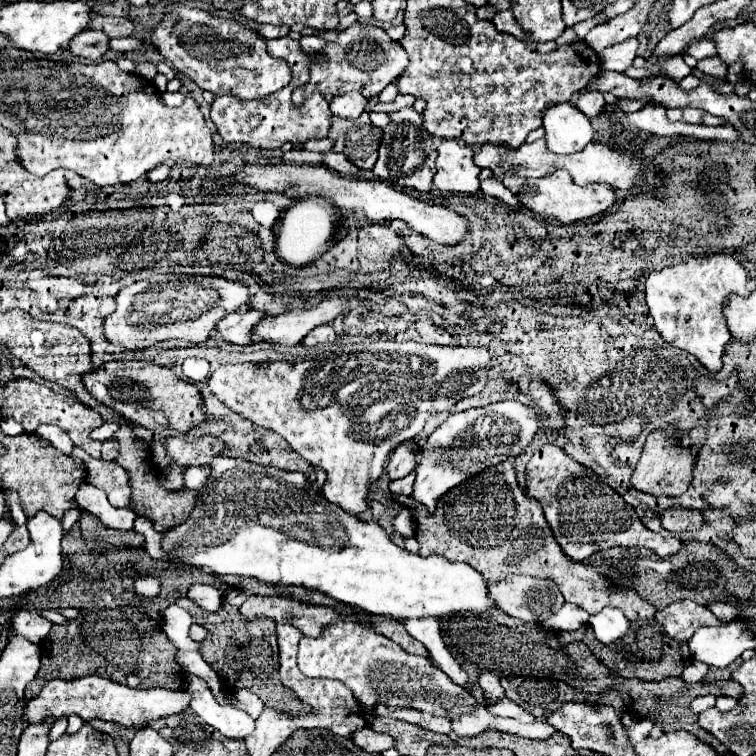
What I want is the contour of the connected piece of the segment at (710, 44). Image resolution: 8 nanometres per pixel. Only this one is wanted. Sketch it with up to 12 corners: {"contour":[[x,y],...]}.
{"contour":[[700,39],[688,45],[694,59],[716,57],[716,43]]}

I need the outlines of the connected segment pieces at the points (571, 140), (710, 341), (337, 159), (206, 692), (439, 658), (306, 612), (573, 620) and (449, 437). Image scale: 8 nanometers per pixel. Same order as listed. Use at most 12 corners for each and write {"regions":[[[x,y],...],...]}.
{"regions":[[[572,103],[548,107],[548,149],[578,153],[594,139],[590,119]],[[732,255],[646,277],[654,329],[722,369],[722,305],[750,295]],[[324,153],[324,165],[356,177],[360,169],[346,155]],[[184,675],[190,707],[230,739],[246,739],[254,719],[220,705],[206,681]],[[434,617],[398,619],[430,659],[466,687],[468,675],[446,649]],[[252,595],[240,613],[290,623],[306,637],[340,615],[330,607]],[[576,605],[564,607],[542,623],[544,629],[574,631],[588,623],[588,613]],[[516,401],[450,415],[410,497],[434,515],[472,475],[520,455],[538,417]]]}

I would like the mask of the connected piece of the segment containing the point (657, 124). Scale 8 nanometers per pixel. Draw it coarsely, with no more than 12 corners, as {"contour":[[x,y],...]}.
{"contour":[[648,103],[628,121],[654,135],[738,141],[726,127],[672,123],[666,107]]}

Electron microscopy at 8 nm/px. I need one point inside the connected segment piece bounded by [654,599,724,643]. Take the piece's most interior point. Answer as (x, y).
(679, 620)

